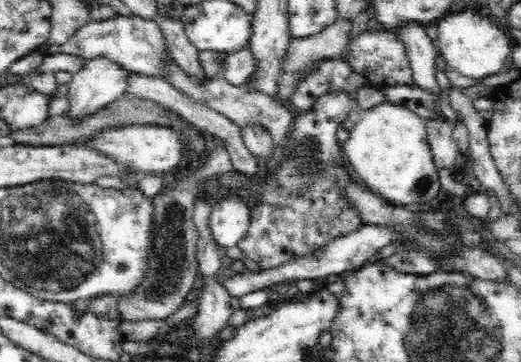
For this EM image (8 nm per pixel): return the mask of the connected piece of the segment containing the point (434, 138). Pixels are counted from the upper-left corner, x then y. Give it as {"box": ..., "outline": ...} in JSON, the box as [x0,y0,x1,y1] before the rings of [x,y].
{"box":[425,117,459,170],"outline":[[[430,117],[430,120],[426,121],[425,124],[427,142],[430,145],[436,168],[438,170],[442,168],[453,169],[459,151],[452,137],[452,124],[449,121],[442,120],[441,117]]]}

